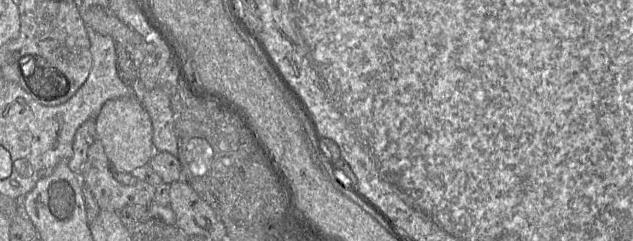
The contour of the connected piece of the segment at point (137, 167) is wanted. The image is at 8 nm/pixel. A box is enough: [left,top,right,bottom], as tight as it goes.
[96,97,155,175]

